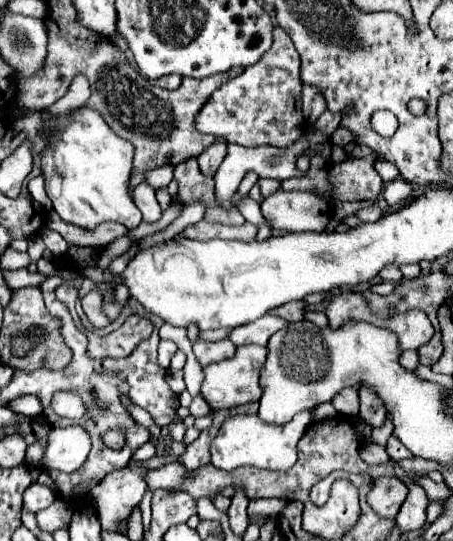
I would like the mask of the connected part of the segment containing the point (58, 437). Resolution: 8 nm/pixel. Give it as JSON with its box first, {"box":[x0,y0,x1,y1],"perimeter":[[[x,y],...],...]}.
{"box":[43,426,91,472],"perimeter":[[[83,426],[53,428],[49,434],[49,446],[43,458],[43,468],[75,472],[91,450],[89,432]]]}

